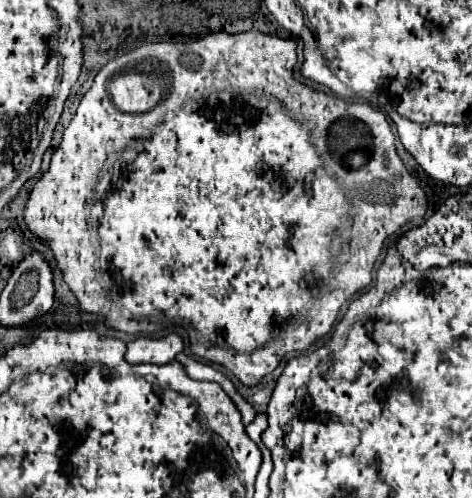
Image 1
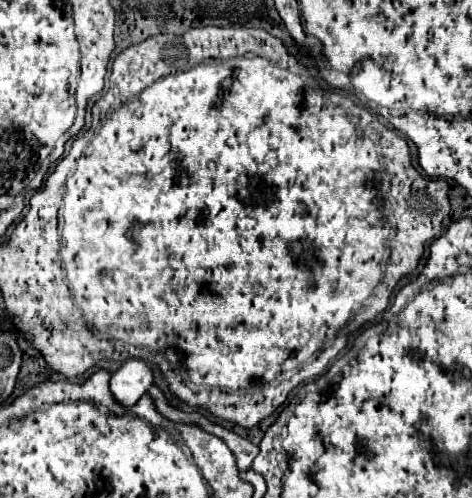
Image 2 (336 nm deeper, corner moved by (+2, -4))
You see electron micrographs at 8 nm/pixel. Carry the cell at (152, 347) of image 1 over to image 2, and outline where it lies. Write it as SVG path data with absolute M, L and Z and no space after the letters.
M125 360L111 376L111 392L117 402L133 406L153 384L153 372L143 360Z

